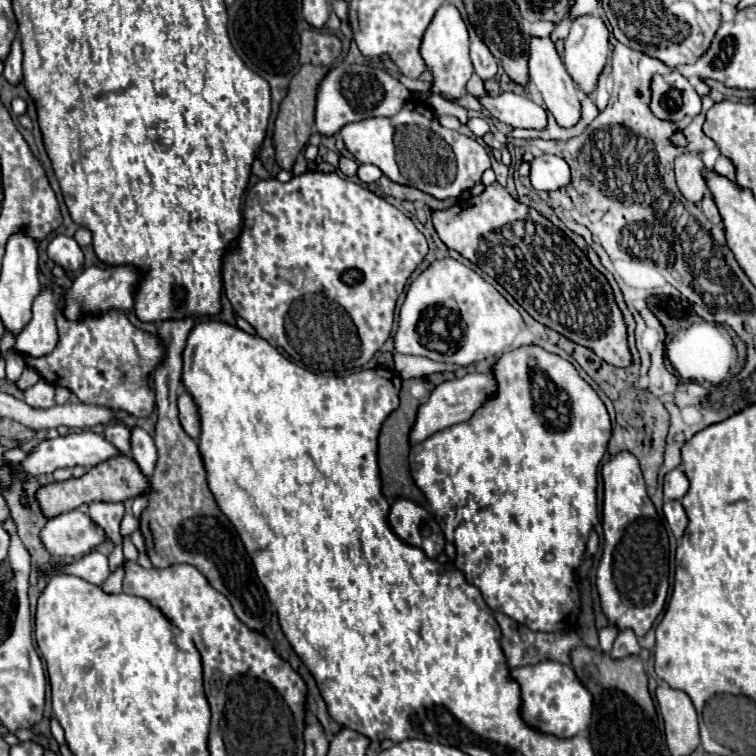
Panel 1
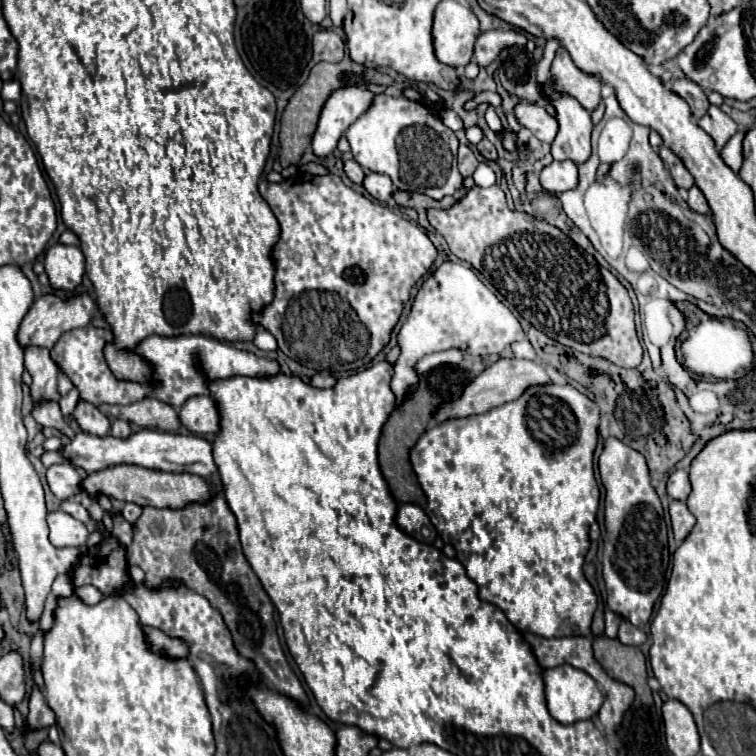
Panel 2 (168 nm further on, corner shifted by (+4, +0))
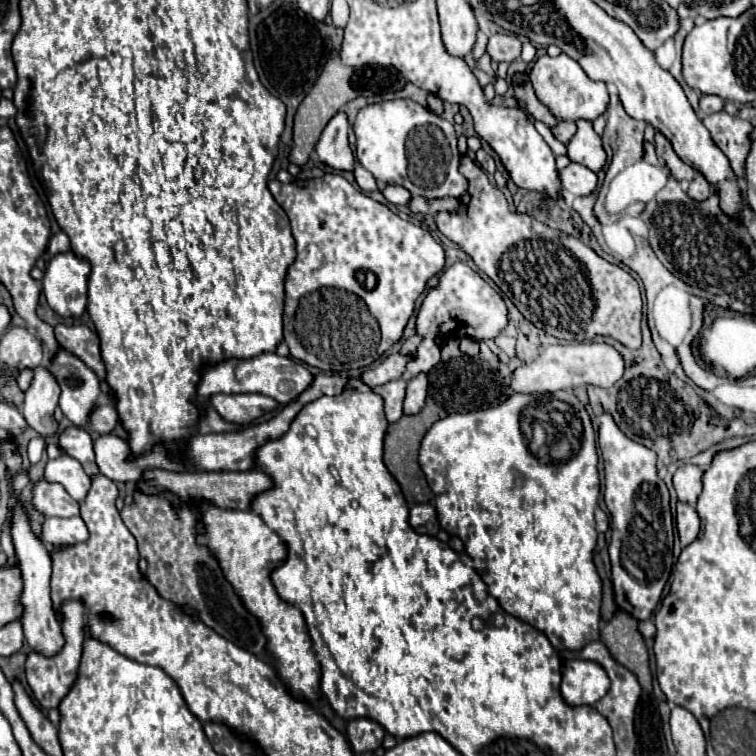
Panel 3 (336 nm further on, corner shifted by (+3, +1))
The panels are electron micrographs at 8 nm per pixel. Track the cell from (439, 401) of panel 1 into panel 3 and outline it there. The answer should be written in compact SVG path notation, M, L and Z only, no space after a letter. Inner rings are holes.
M569 343L551 345L535 361L521 363L509 379L513 393L555 393L559 389L573 389L581 385L611 387L623 375L621 355L607 343Z

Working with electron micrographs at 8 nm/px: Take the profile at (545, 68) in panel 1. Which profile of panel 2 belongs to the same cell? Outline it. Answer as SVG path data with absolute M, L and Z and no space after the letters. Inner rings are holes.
M548 86L546 94L556 108L556 120L560 124L558 136L552 142L554 160L572 160L576 164L586 162L590 158L590 132L594 128L590 114L578 104L576 98L556 94L552 86Z

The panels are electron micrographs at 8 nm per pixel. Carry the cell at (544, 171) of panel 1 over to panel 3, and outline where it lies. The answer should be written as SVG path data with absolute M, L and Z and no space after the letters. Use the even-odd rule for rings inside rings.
M569 163L559 171L561 187L573 191L573 195L589 195L597 187L597 175L579 163Z

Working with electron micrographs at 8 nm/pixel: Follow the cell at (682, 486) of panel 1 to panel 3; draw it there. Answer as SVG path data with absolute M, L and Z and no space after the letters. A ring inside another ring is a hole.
M681 465L673 475L673 487L677 491L679 501L695 505L701 493L701 475L703 471L697 465Z

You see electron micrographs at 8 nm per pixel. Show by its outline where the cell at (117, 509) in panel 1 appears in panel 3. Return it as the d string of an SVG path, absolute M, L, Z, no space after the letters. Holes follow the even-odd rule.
M43 479L35 485L33 505L45 517L73 517L73 515L79 515L79 503L73 501L61 485L47 483Z

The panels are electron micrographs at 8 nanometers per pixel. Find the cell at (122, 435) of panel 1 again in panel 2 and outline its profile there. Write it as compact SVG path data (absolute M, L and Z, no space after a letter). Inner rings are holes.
M78 400L72 418L78 422L80 430L96 434L96 436L106 436L110 434L110 420L98 410L96 404L88 404L86 400Z

